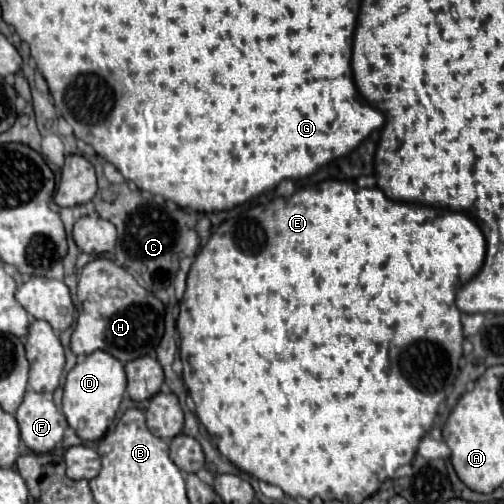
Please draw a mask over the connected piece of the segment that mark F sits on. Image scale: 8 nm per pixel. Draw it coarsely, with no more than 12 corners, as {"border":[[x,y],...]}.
{"border":[[26,392],[16,420],[22,442],[52,452],[68,426],[52,398]]}

